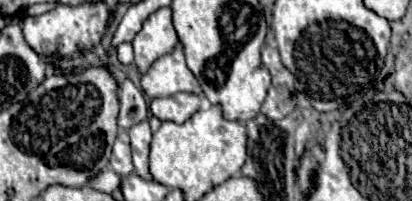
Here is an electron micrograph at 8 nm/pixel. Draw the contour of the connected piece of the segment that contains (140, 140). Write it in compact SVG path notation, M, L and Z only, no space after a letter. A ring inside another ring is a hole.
M140 121L128 129L130 133L130 145L132 145L132 159L134 159L134 169L140 177L152 179L148 173L148 151L150 151L150 139L152 131L148 121Z

